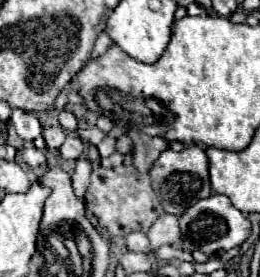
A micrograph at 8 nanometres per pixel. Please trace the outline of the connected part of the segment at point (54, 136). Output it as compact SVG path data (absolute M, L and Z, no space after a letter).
M51 125L51 127L45 127L43 129L43 137L45 137L47 149L49 151L57 151L63 145L67 133L65 133L65 129L61 125Z

